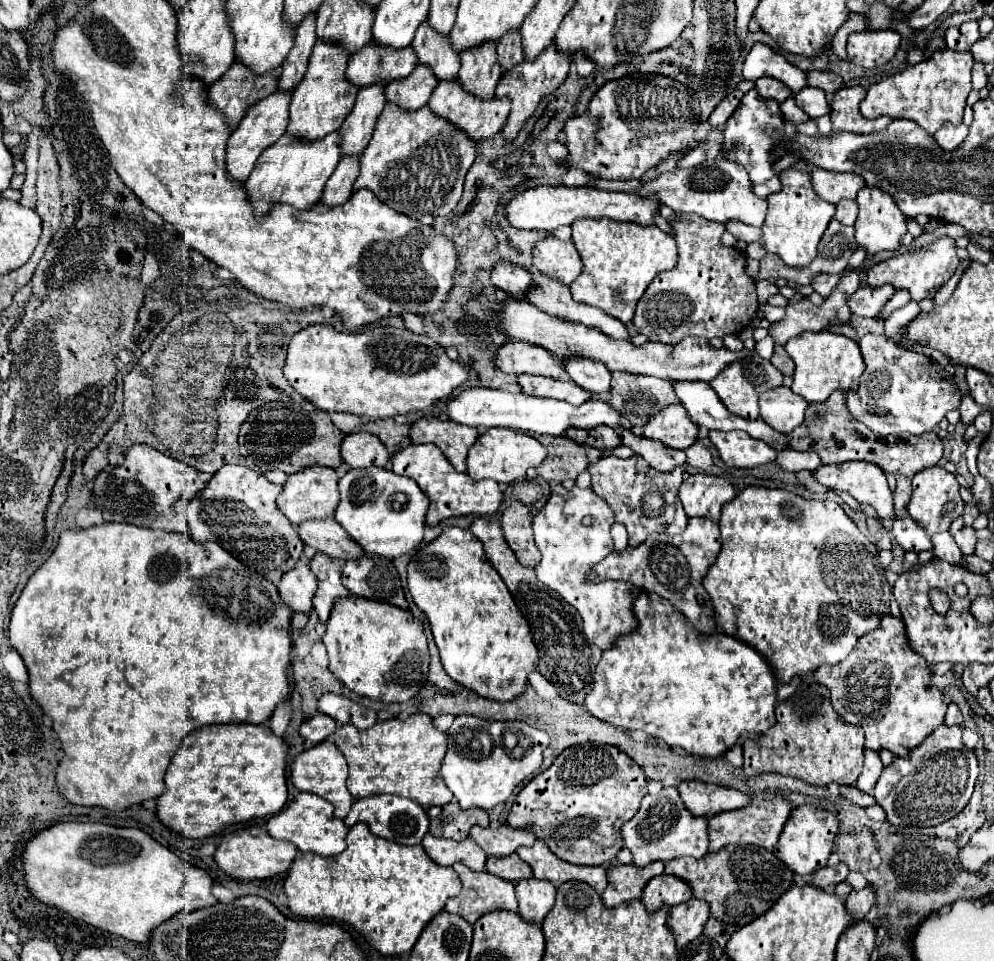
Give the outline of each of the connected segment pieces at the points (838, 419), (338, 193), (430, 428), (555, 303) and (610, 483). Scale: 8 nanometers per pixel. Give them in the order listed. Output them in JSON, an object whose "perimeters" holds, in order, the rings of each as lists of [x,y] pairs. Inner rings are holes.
{"perimeters":[[[[836,390],[826,398],[822,404],[810,404],[806,408],[806,418],[798,430],[794,430],[788,436],[788,444],[794,450],[812,450],[816,452],[824,464],[842,464],[848,460],[866,460],[878,464],[884,472],[890,472],[896,476],[898,484],[894,490],[894,510],[896,514],[906,508],[910,494],[912,494],[912,476],[918,470],[936,466],[938,460],[944,454],[944,442],[938,438],[934,432],[922,434],[922,436],[904,436],[904,438],[894,438],[894,436],[880,436],[874,434],[870,428],[866,428],[862,422],[858,422],[848,406],[842,390]]],[[[344,154],[334,170],[334,174],[328,178],[322,194],[324,204],[342,204],[352,194],[352,184],[360,174],[360,156],[356,154]]],[[[420,418],[412,424],[410,430],[410,440],[414,444],[426,444],[432,442],[436,444],[442,454],[450,460],[450,464],[458,470],[466,470],[466,454],[470,446],[478,438],[478,430],[470,426],[462,426],[456,422],[448,420],[438,420],[438,418]]],[[[540,272],[535,273],[533,277],[534,288],[530,288],[530,292],[524,298],[530,304],[534,304],[536,308],[542,308],[542,312],[546,312],[554,318],[562,318],[562,320],[570,320],[570,322],[578,322],[578,324],[602,330],[602,334],[606,334],[614,340],[632,338],[628,334],[626,326],[618,318],[604,314],[596,306],[576,302],[572,298],[568,286],[562,284],[560,280],[554,280]]],[[[604,456],[598,462],[590,462],[588,470],[592,474],[592,490],[610,504],[616,514],[616,522],[626,526],[630,546],[642,544],[652,532],[666,532],[674,536],[686,528],[688,516],[678,502],[678,486],[682,484],[684,474],[682,466],[676,466],[672,472],[658,472],[638,456],[628,460]]]]}

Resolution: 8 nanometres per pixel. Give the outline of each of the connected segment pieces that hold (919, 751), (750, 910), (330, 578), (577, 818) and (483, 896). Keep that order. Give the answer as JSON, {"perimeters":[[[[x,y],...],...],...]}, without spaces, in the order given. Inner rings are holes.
{"perimeters":[[[[938,726],[928,738],[926,744],[912,750],[908,756],[910,770],[898,780],[898,786],[886,794],[886,770],[884,778],[874,786],[874,798],[884,808],[886,820],[896,826],[936,826],[958,816],[968,804],[976,778],[978,762],[974,750],[966,750],[962,742],[960,726]],[[936,742],[936,744],[930,744]],[[884,780],[884,782],[882,782]],[[920,780],[920,782],[918,782]]],[[[742,844],[738,848],[734,846],[732,850],[722,848],[714,854],[706,854],[702,860],[674,858],[666,862],[664,872],[684,878],[690,884],[694,898],[702,898],[710,904],[710,914],[714,918],[736,924],[738,928],[764,914],[792,886],[794,880],[792,870],[774,852],[752,844]]],[[[318,552],[318,554],[314,554],[310,558],[308,566],[314,572],[314,576],[318,578],[318,590],[314,594],[314,610],[318,612],[320,620],[326,622],[334,600],[340,598],[340,596],[348,596],[350,594],[346,590],[346,586],[342,584],[342,580],[340,580],[342,562]]],[[[576,744],[558,754],[548,770],[520,790],[508,812],[508,824],[534,830],[558,858],[570,864],[600,866],[620,852],[620,830],[638,812],[640,800],[648,792],[646,784],[644,770],[616,746]]],[[[456,862],[452,868],[462,880],[462,892],[454,898],[448,898],[448,912],[458,914],[474,924],[482,914],[492,910],[518,910],[514,884],[510,880],[502,880],[486,870],[474,872],[462,862]]]]}

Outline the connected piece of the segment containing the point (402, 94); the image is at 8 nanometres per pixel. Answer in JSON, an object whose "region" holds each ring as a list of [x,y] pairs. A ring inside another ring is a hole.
{"region":[[[416,66],[406,78],[398,78],[386,86],[386,100],[406,110],[416,110],[428,102],[436,84],[438,78],[434,78],[430,66]]]}

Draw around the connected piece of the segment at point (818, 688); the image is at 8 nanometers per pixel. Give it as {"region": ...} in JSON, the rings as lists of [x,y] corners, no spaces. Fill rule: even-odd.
{"region":[[[804,678],[790,698],[776,704],[776,724],[760,738],[744,742],[744,774],[756,776],[762,772],[778,772],[784,776],[806,780],[812,786],[826,786],[830,782],[854,784],[858,780],[858,774],[862,772],[862,758],[864,758],[862,752],[864,752],[862,726],[852,726],[844,722],[830,704],[828,688],[812,682],[812,678]]]}

